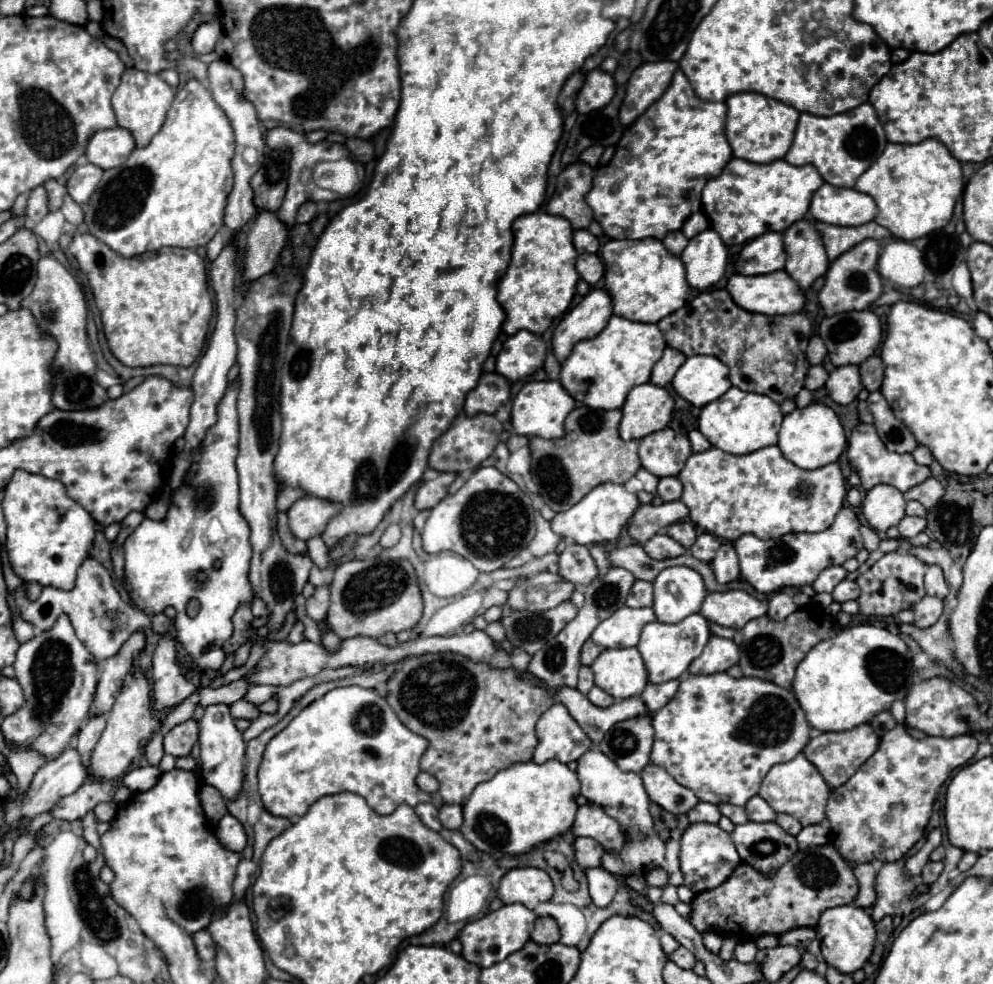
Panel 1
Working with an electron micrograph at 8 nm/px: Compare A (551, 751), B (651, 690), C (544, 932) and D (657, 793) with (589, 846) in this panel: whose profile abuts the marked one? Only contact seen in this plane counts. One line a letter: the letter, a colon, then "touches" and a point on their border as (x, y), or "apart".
A: apart
B: apart
C: apart
D: apart

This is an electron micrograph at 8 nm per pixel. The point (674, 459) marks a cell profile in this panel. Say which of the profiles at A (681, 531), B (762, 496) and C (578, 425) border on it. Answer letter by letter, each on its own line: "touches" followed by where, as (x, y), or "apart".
A: apart
B: touches (684, 464)
C: touches (637, 454)

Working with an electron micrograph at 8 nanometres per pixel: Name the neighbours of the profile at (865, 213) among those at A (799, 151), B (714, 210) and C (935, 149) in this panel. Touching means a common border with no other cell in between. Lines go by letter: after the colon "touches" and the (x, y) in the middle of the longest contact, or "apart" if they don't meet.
A: touches (838, 186)
B: touches (811, 198)
C: touches (871, 198)

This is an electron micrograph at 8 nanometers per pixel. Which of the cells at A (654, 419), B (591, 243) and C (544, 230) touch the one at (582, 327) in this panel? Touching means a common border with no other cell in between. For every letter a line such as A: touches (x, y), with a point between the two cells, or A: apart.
A: apart
B: apart
C: touches (565, 313)

